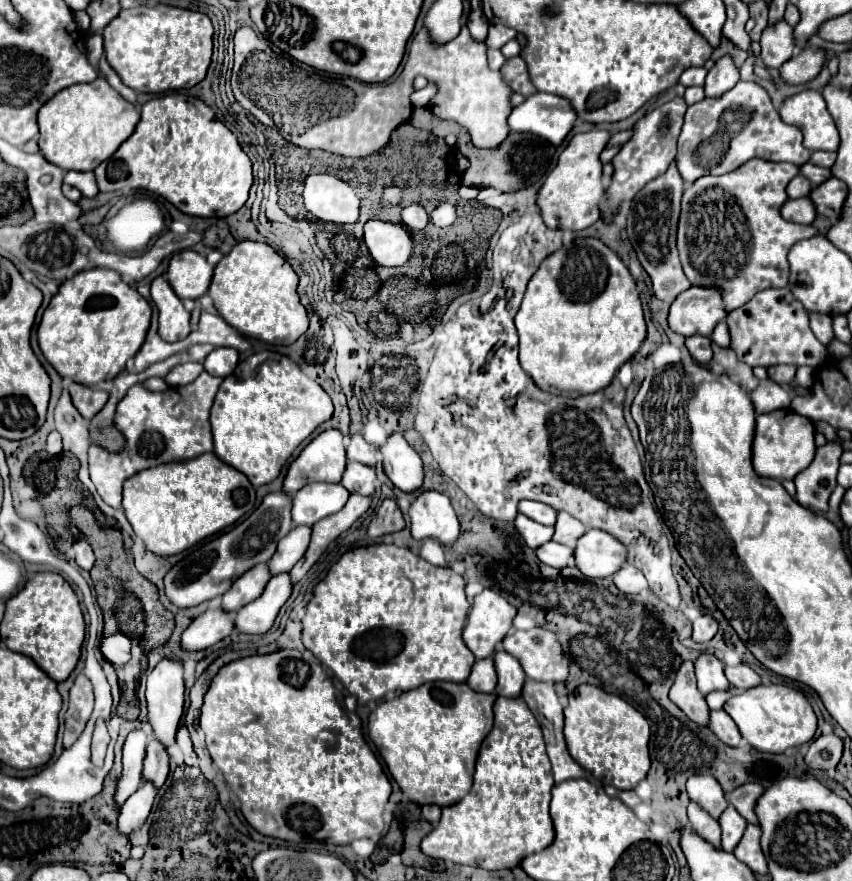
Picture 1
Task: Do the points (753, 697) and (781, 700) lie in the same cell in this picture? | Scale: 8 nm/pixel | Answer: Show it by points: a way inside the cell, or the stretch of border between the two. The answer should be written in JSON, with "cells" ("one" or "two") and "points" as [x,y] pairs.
{"cells":"one","points":[[766,697]]}

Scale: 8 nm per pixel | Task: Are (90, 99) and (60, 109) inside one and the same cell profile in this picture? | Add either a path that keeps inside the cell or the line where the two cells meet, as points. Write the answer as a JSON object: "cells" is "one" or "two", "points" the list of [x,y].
{"cells":"one","points":[[78,114]]}

